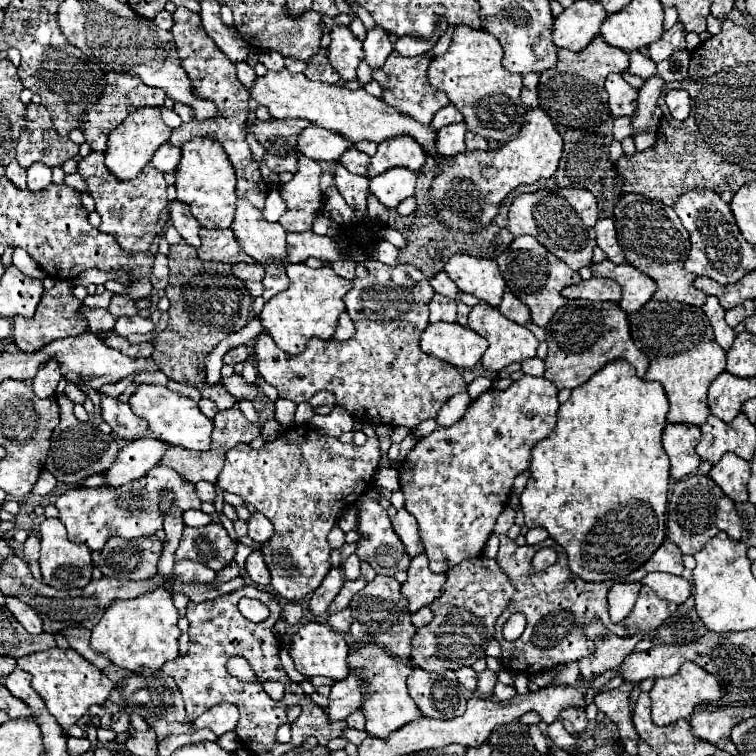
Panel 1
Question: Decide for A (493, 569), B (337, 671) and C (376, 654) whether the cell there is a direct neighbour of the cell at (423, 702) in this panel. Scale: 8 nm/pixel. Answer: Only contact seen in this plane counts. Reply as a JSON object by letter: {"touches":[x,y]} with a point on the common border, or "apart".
{"A":{"touches":[434,671]},"B":"apart","C":{"touches":[410,695]}}

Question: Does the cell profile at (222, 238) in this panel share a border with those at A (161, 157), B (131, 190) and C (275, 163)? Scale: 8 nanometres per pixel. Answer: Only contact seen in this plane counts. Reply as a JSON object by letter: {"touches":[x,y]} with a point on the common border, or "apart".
{"A":"apart","B":"apart","C":"apart"}

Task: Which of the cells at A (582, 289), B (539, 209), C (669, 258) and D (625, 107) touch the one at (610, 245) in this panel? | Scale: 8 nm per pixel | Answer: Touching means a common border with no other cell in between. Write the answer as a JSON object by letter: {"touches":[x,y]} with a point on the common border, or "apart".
{"A":"apart","B":{"touches":[595,231]},"C":{"touches":[617,240]},"D":"apart"}

